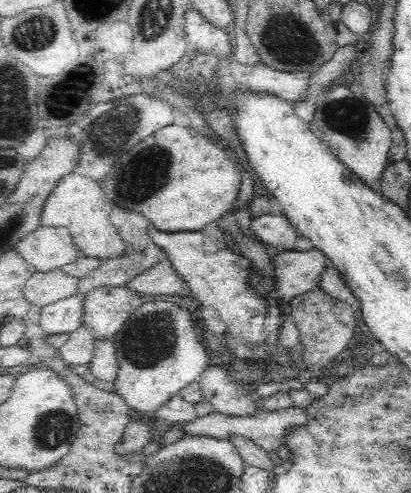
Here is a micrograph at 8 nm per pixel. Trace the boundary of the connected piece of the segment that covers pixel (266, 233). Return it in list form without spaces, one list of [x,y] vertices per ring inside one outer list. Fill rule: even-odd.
[[[263,214],[252,218],[250,229],[262,245],[266,243],[280,250],[296,250],[296,239],[301,236],[298,230],[282,214]]]

